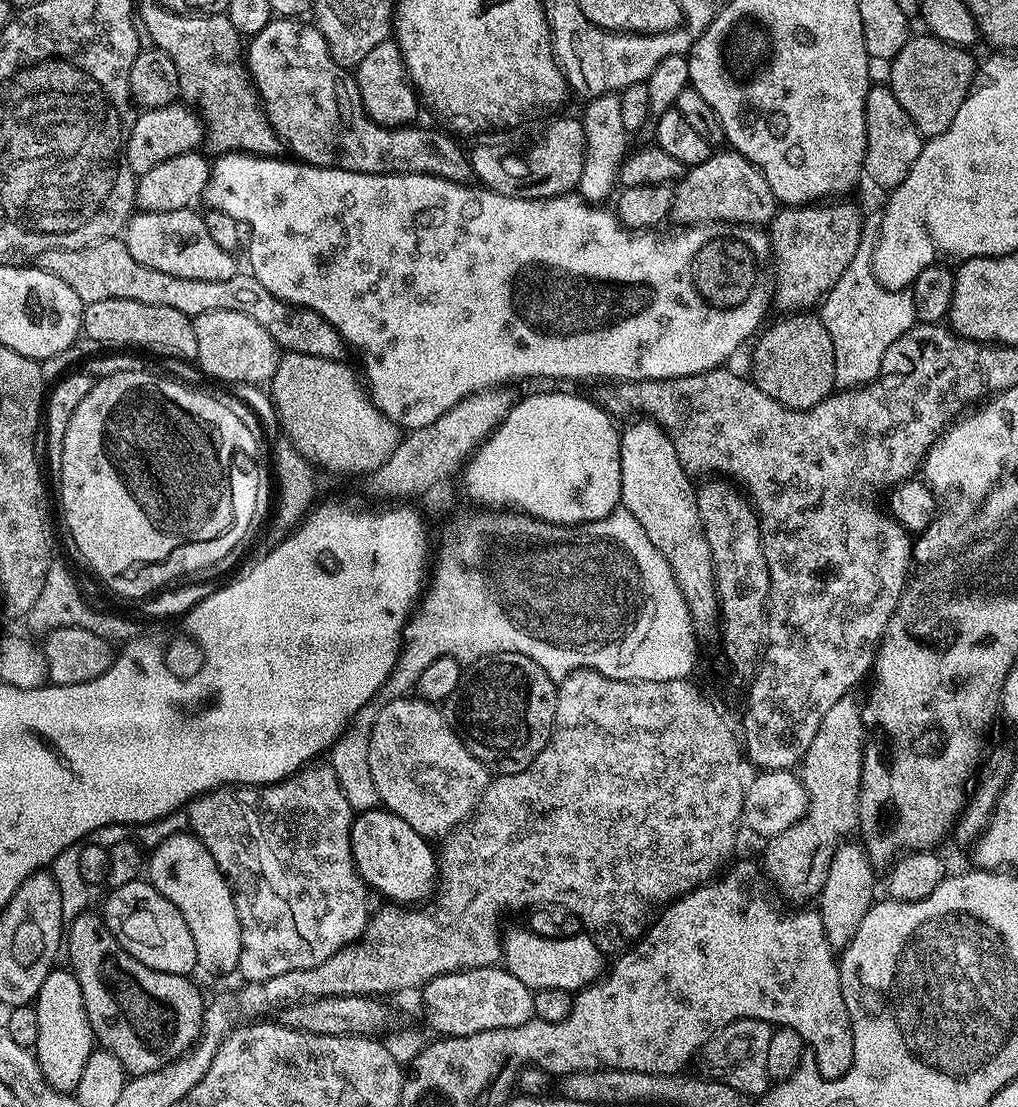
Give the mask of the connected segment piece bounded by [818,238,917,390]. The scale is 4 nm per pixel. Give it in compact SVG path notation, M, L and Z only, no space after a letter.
M871 239L861 240L858 254L854 254L854 262L846 266L842 278L834 282L818 308L818 315L823 320L826 330L830 334L830 342L834 342L834 362L836 363L836 388L840 390L856 390L861 386L872 383L880 375L882 358L902 334L906 334L917 323L914 314L912 293L908 290L895 292L882 286L874 273L872 273L872 252L874 244Z

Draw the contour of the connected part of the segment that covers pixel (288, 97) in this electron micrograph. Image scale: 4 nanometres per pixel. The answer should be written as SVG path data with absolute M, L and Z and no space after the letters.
M274 18L246 44L246 72L259 97L260 106L277 141L283 147L285 144L297 161L319 168L337 168L358 174L422 174L446 178L459 184L473 179L465 149L460 149L447 131L435 132L432 128L417 126L389 126L371 120L362 106L362 94L356 85L355 75L334 62L330 46L326 46L326 38L322 38L322 34L311 23L304 23L308 22L296 18Z

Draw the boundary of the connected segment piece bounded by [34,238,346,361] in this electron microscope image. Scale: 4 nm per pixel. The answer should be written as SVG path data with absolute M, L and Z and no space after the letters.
M113 238L111 240L102 240L98 244L91 244L89 248L55 248L43 252L42 255L36 257L34 261L35 267L46 270L46 274L54 274L54 278L62 278L62 282L66 282L66 286L70 286L70 290L74 290L74 294L78 294L78 298L82 298L84 305L90 302L102 302L103 300L137 300L138 302L146 302L146 306L171 306L173 310L182 310L182 314L190 317L196 317L198 314L206 314L210 310L238 310L238 314L246 314L250 318L254 318L254 322L258 322L258 326L266 326L266 334L270 334L270 338L274 338L277 348L284 352L297 352L298 354L310 354L314 358L330 358L331 360L343 361L345 359L346 345L344 340L336 333L334 328L318 314L314 314L309 308L298 308L294 304L287 304L278 298L274 298L274 294L270 294L270 290L266 290L266 286L262 286L262 282L258 282L258 278L254 278L250 274L238 274L234 278L226 278L226 282L202 282L198 278L178 278L178 274L165 274L163 270L154 270L150 266L142 266L142 262L134 262L134 258L130 254L130 250L124 245L123 239Z

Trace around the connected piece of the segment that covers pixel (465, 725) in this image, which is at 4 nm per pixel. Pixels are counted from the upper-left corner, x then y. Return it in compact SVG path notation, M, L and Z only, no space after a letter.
M499 652L474 661L467 669L458 689L460 713L455 723L458 725L460 739L489 769L502 776L513 776L550 742L552 727L556 724L557 681L552 680L526 654Z

